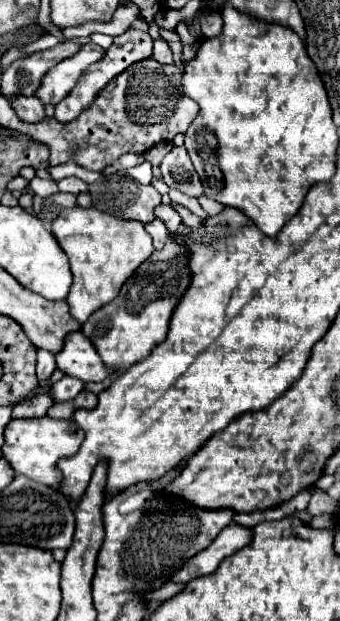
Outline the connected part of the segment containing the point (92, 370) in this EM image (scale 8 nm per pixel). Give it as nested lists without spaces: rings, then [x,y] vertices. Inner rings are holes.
[[[73,332],[71,336],[67,336],[63,350],[55,358],[59,370],[83,382],[103,382],[117,372],[117,368],[107,368],[103,364],[91,340],[81,332]]]

